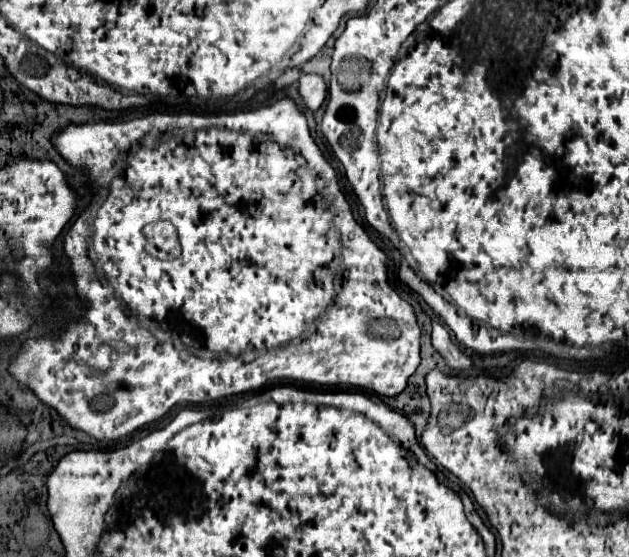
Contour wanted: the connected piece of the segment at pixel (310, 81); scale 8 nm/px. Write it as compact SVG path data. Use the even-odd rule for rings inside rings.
M303 75L299 79L299 93L303 97L303 103L309 111L317 111L321 107L321 103L325 101L327 95L327 87L323 77L319 75Z

